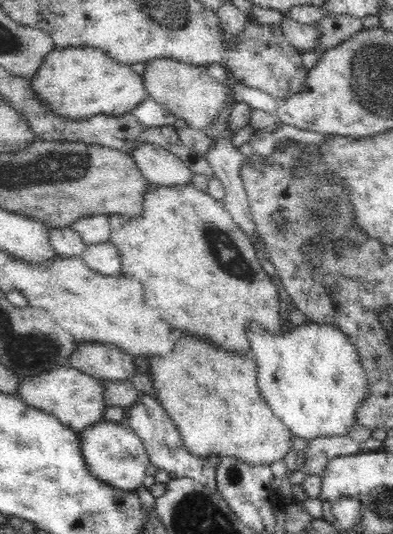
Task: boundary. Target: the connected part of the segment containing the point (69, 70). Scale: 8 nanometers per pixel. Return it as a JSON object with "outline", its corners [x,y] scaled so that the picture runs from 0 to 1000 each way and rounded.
{"outline":[[[226,84],[125,96],[74,152],[92,180],[165,219],[308,217],[379,184],[364,142],[344,139],[323,120],[288,112],[262,92]]]}

